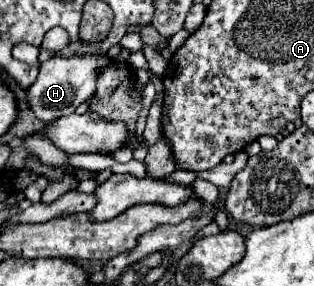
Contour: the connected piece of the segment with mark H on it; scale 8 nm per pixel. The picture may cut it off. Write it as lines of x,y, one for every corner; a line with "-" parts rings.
54,55
46,63
42,63
40,75
34,81
34,85
30,85
30,91
28,91
30,109
34,111
34,115
38,119
42,119
44,123
56,121
58,117
64,117
64,115
72,115
78,105
90,101
90,97
96,93
96,79
100,75
100,65
104,65
104,61
112,61
112,59
108,55
104,55
104,57

